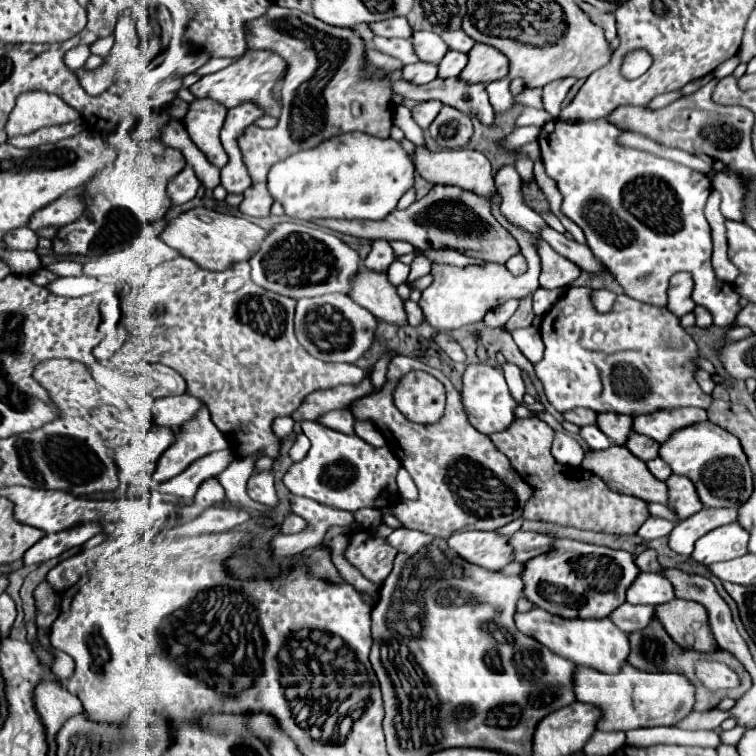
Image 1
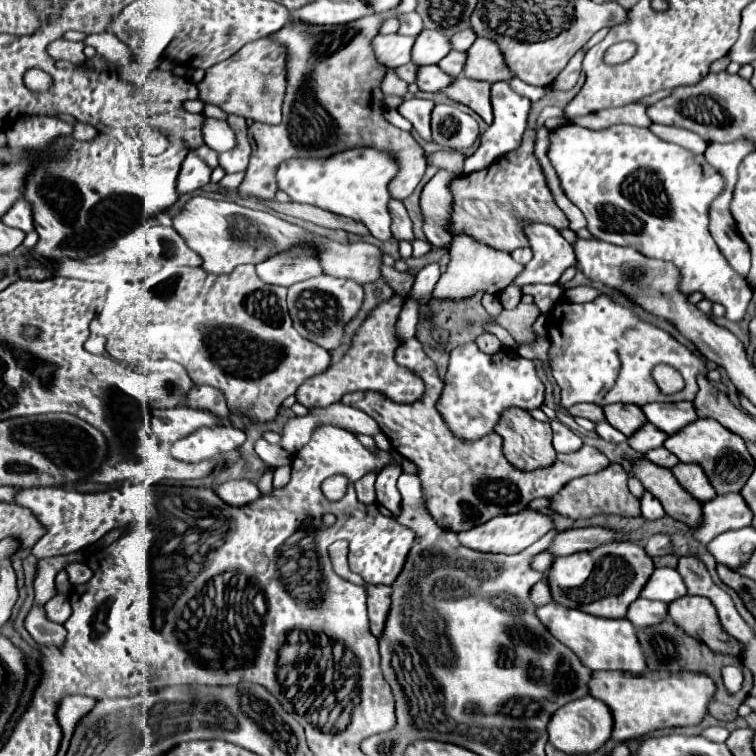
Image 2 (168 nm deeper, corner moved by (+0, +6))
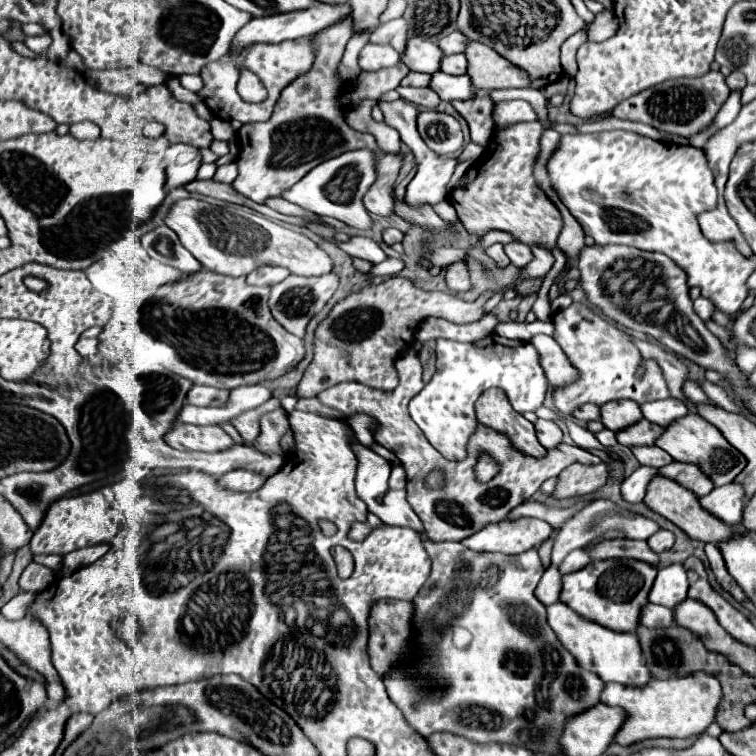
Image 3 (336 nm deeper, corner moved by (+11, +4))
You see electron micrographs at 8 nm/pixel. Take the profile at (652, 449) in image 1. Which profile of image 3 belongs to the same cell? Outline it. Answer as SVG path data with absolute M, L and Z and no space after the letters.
M641 418L637 424L631 424L629 428L619 430L617 440L623 446L651 446L661 432L663 432L663 428L659 424L653 424L645 418Z

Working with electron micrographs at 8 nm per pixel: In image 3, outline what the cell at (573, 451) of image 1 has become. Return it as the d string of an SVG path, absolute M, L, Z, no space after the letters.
M537 420L535 422L535 432L537 432L537 438L539 442L545 446L545 448L555 448L557 444L561 444L561 428L551 422L551 420Z

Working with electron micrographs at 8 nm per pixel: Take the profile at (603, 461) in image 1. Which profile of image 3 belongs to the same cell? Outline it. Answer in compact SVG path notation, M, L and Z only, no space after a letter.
M659 474L653 476L653 480L649 482L649 488L647 488L647 494L645 494L645 504L655 510L657 514L661 514L663 518L671 520L675 526L679 526L689 538L693 540L699 540L699 542L713 542L713 544L721 544L725 540L731 540L731 536L737 536L743 532L741 526L737 528L729 528L729 524L721 524L721 520L717 520L711 512L705 512L699 504L699 498L689 492L687 488L679 486L677 482L669 480L669 478L663 478Z

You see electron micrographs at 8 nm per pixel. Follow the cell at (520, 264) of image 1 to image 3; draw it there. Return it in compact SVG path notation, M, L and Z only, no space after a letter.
M511 242L505 246L505 254L509 256L511 264L523 268L525 264L529 264L529 260L533 258L533 252L531 252L531 246L527 244L519 244L519 242Z

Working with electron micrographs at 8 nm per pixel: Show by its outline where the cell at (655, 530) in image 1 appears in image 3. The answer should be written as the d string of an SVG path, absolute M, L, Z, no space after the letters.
M639 466L629 478L623 480L621 484L621 494L627 502L631 504L637 504L637 502L643 502L643 496L647 492L647 484L651 482L651 478L655 476L655 468L649 468L649 466Z

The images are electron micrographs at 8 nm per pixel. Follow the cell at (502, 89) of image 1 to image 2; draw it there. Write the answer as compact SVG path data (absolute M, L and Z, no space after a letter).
M494 82L492 84L492 110L494 110L494 122L488 126L488 130L480 138L480 148L476 154L468 156L464 162L464 174L472 174L476 170L484 170L496 162L496 158L502 158L504 154L516 150L522 140L522 132L526 128L526 118L530 110L530 100L518 96L508 82Z

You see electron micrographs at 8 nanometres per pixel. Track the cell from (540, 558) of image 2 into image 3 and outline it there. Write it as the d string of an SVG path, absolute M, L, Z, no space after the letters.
M558 528L553 529L549 540L546 540L539 548L539 558L543 562L543 566L547 568L551 564L551 546L553 546L554 537L558 532Z

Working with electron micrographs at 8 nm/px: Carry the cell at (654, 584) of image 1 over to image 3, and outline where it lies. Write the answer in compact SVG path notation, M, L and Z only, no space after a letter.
M671 564L659 568L659 574L649 594L649 602L675 608L677 604L681 604L681 600L687 598L687 590L689 590L689 582L683 564Z

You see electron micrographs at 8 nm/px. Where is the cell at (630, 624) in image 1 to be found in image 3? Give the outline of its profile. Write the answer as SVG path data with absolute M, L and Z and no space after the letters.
M647 604L641 614L641 624L647 628L671 628L675 626L675 612L665 606Z

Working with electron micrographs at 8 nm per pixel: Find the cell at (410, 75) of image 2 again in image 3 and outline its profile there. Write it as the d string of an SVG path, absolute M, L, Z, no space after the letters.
M409 72L409 74L403 78L401 86L417 86L417 88L427 88L427 86L429 86L429 82L431 82L431 76L429 76L429 74Z

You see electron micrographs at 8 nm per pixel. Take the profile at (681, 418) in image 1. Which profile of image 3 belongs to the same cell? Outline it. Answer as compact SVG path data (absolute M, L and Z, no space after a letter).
M665 398L665 400L657 400L657 402L649 402L645 406L641 406L641 412L647 420L661 424L663 428L667 424L671 424L673 420L687 416L689 408L683 400L673 400L673 398Z

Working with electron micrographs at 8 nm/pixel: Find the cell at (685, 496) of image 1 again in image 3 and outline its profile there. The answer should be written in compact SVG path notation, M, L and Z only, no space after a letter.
M671 462L659 470L661 476L675 480L677 484L685 486L687 490L695 492L697 496L709 494L715 486L713 482L695 466L695 464L683 464L683 462Z

